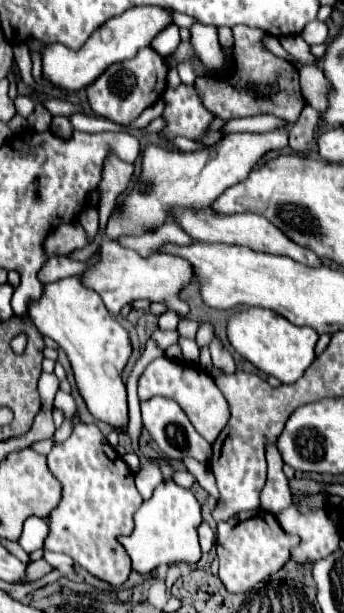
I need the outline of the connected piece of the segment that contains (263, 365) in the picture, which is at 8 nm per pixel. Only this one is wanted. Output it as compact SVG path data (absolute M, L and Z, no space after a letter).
M246 308L230 316L226 324L226 336L242 358L252 362L266 376L276 376L282 384L292 384L304 374L314 360L314 346L318 340L318 334L312 328L294 326L284 320L284 316L264 308Z

